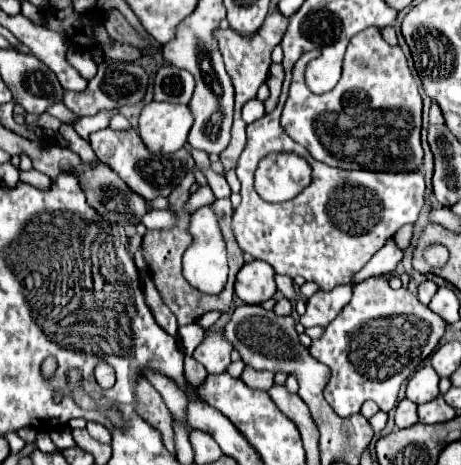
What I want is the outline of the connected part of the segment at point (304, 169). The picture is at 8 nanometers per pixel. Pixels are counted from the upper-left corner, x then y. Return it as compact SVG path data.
M270 154L256 170L256 192L266 202L290 200L310 184L311 173L310 165L297 154Z

